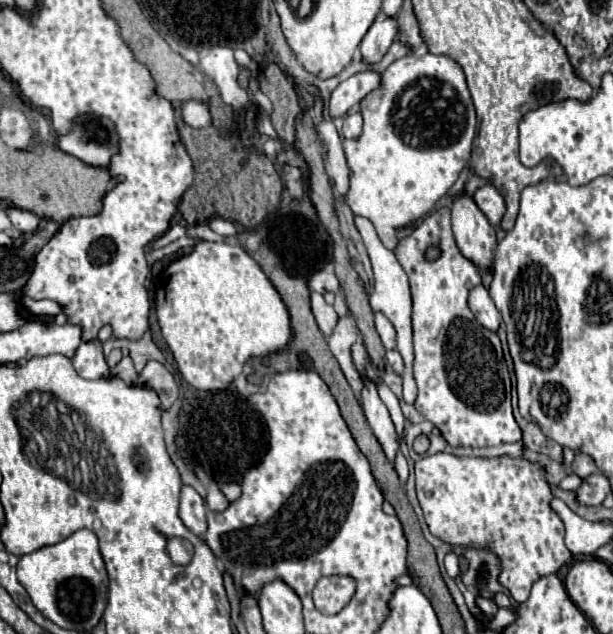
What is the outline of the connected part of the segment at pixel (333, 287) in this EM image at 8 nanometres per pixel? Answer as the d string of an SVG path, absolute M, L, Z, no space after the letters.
M325 267L323 271L315 271L311 277L309 277L309 287L311 291L317 291L317 293L325 293L325 291L341 291L341 285L339 285L339 279L333 271L333 267Z

